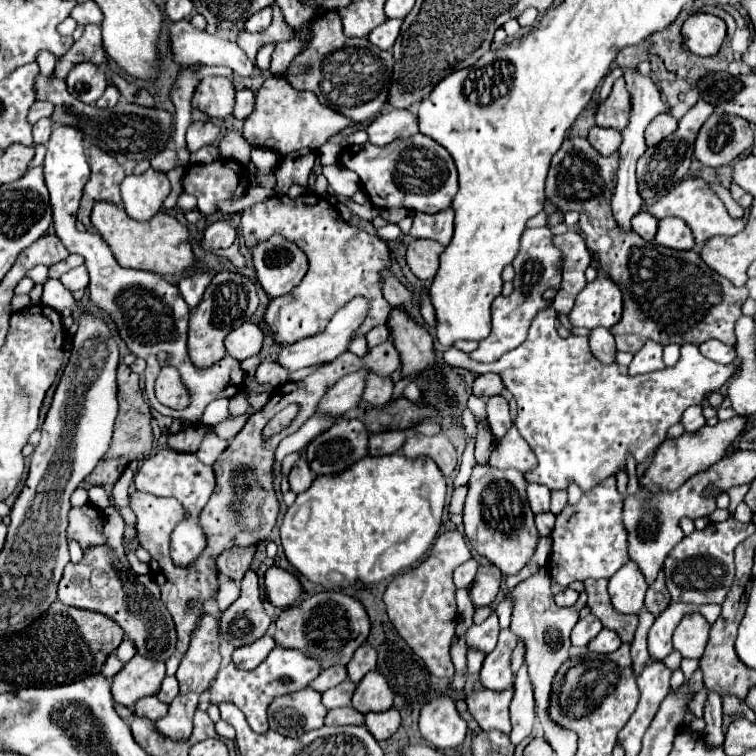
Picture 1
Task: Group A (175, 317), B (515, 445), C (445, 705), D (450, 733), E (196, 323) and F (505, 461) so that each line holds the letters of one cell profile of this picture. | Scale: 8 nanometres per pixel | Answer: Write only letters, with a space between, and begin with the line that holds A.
A
B F
C D
E

